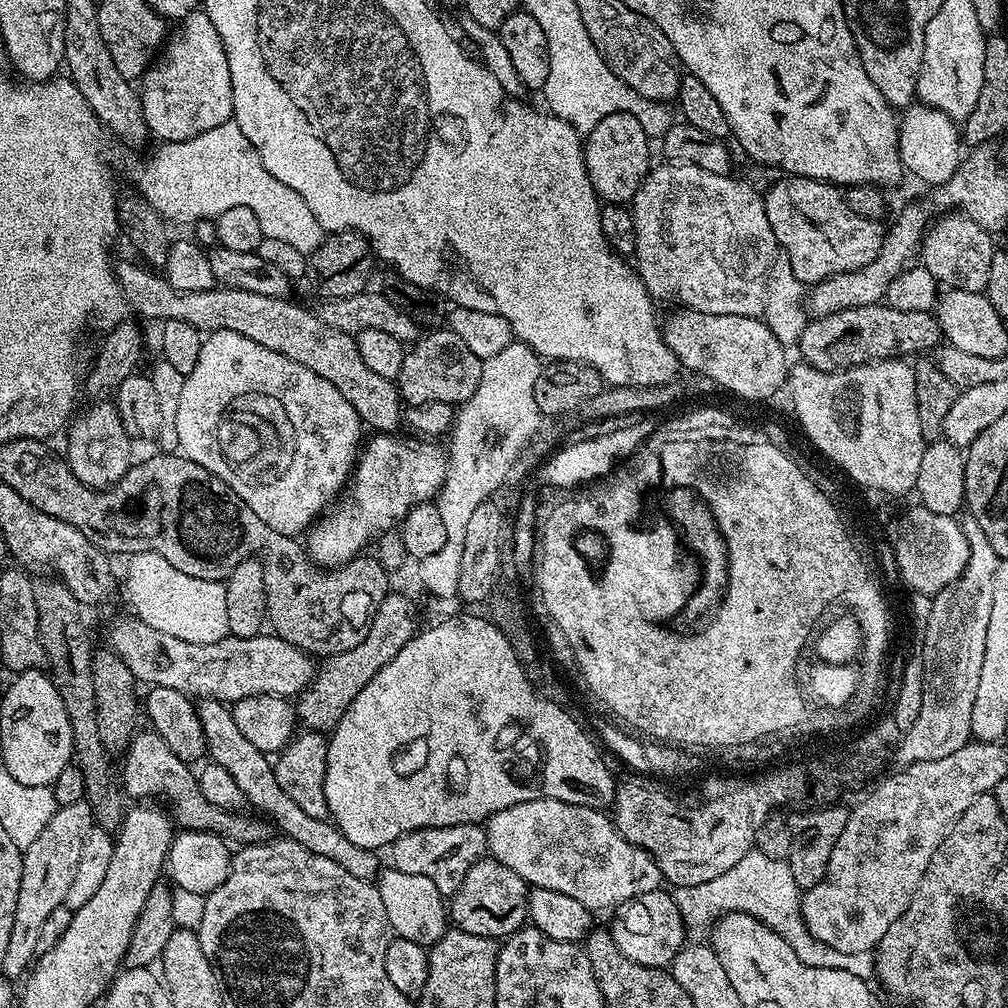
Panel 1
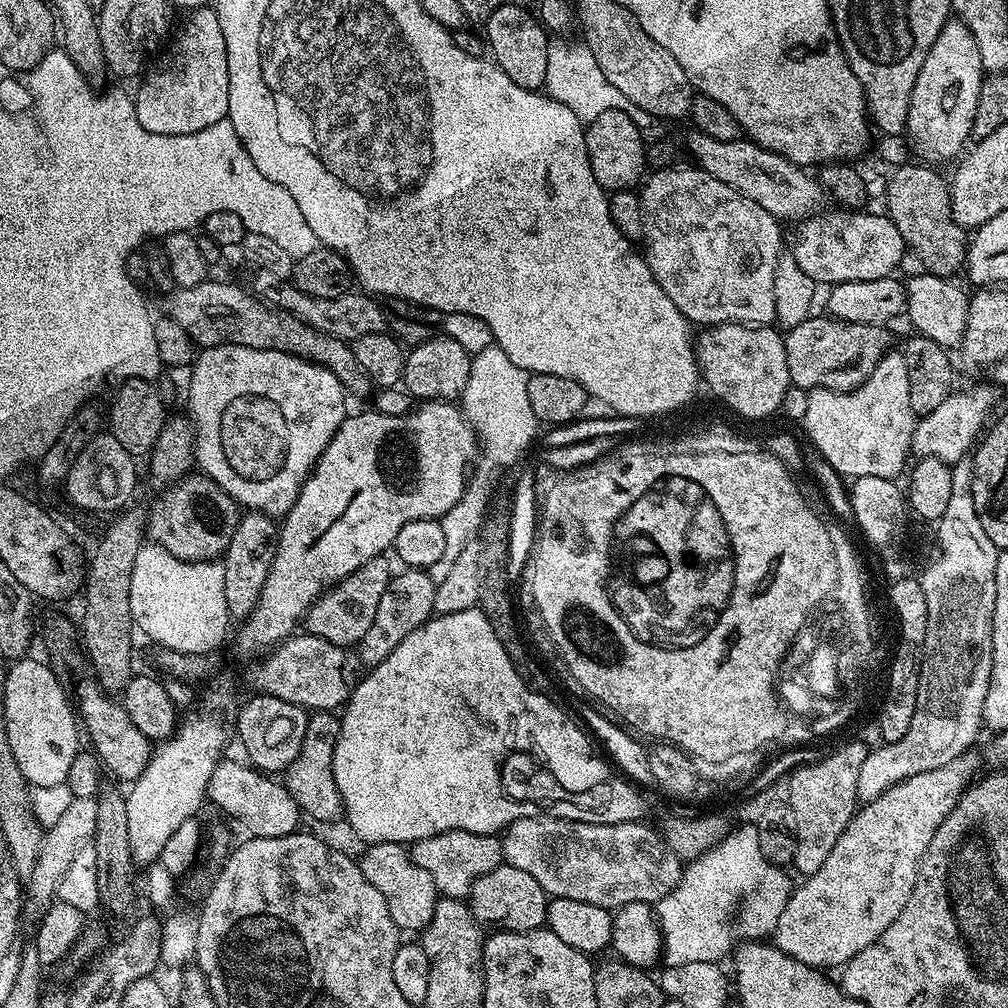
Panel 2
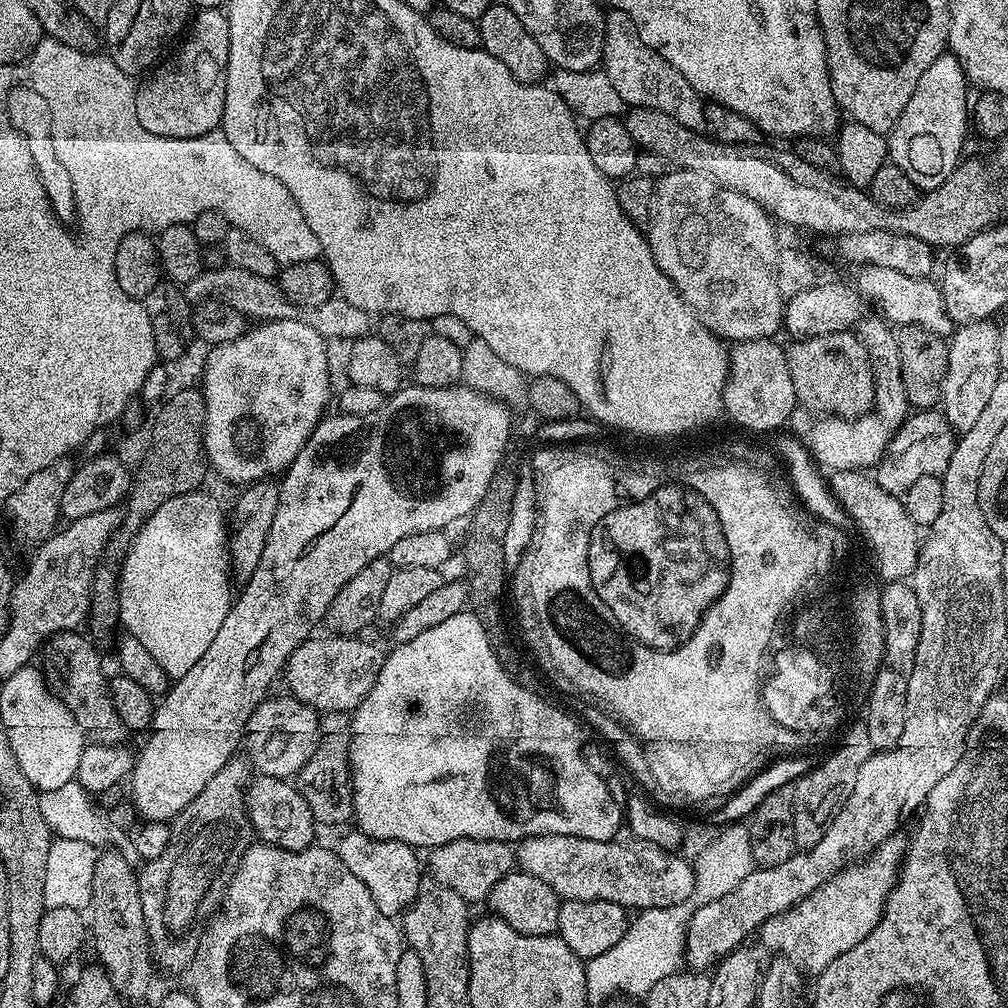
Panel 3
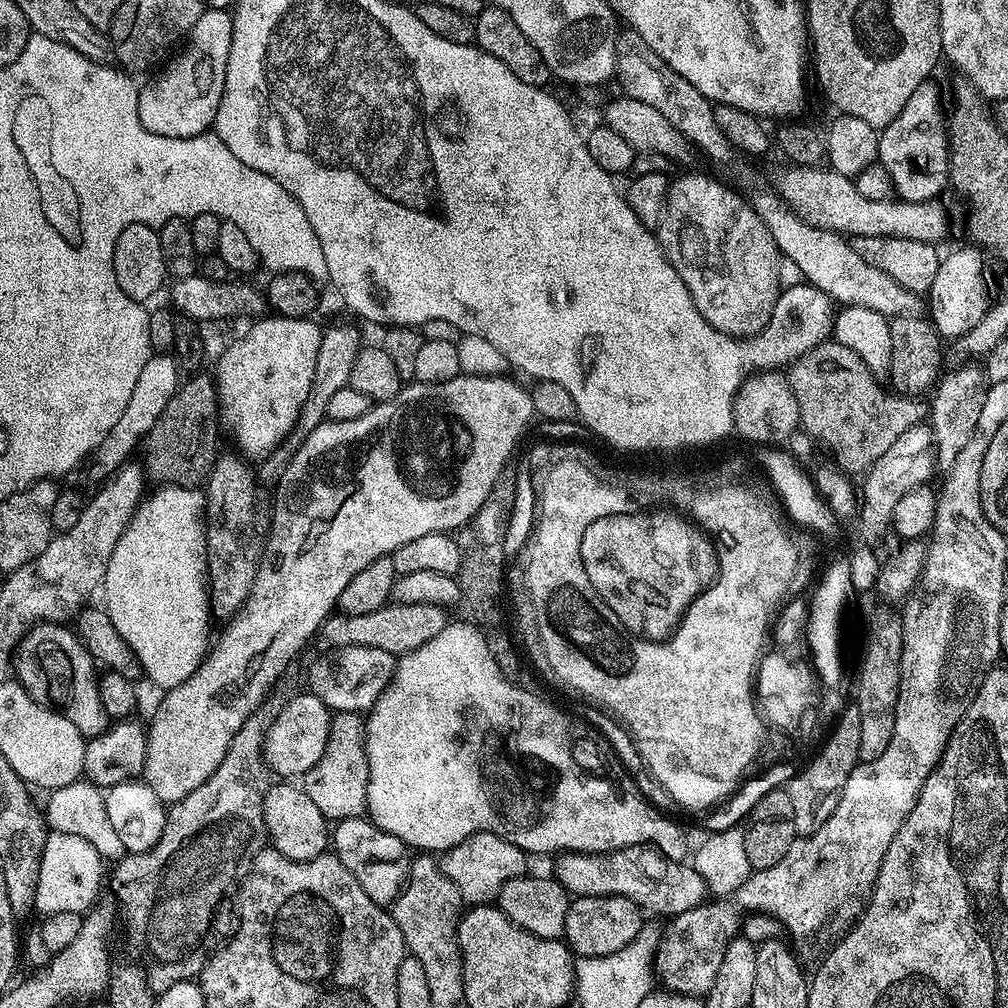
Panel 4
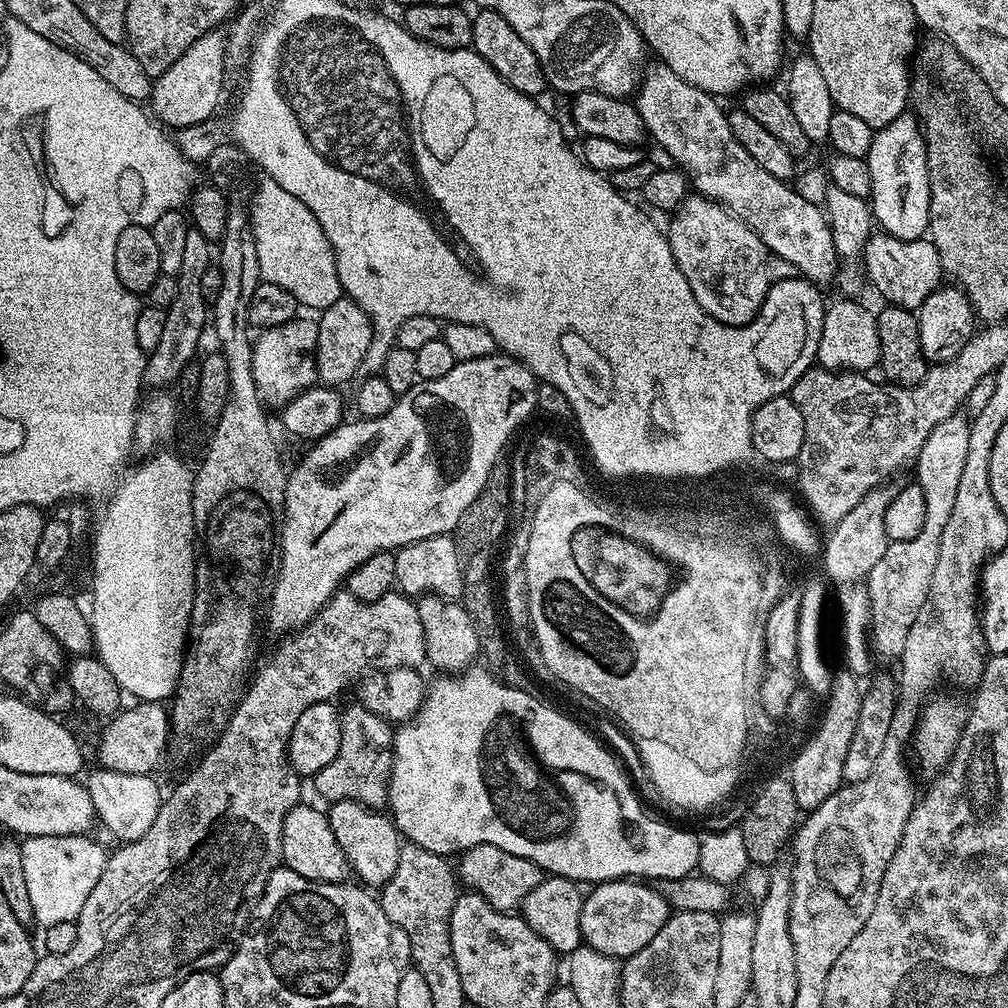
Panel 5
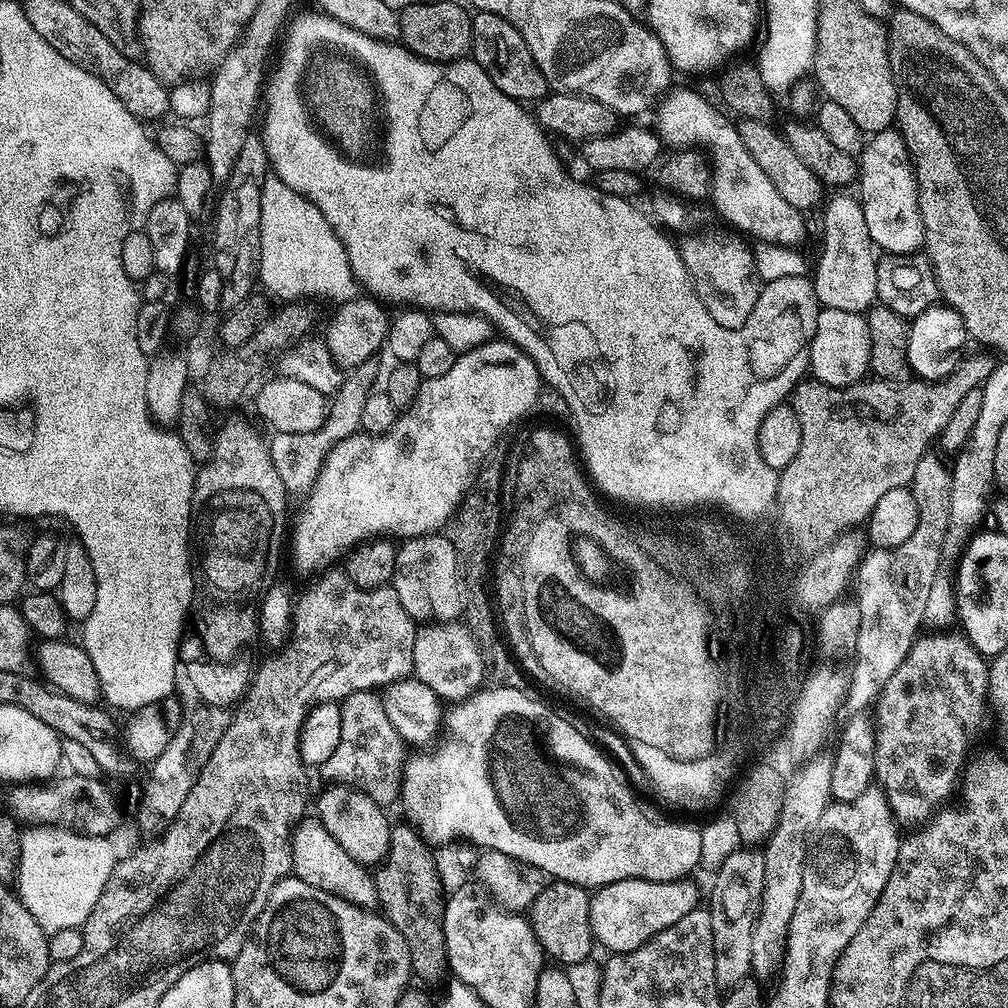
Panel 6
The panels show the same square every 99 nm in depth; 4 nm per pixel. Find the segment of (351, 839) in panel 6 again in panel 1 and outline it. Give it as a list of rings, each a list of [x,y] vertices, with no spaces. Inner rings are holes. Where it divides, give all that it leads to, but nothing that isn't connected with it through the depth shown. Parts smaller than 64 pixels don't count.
[[[388,866],[379,873],[378,887],[382,894],[382,906],[386,906],[388,927],[401,940],[418,942],[418,946],[431,949],[450,927],[450,912],[446,898],[422,874],[402,874],[397,868]]]

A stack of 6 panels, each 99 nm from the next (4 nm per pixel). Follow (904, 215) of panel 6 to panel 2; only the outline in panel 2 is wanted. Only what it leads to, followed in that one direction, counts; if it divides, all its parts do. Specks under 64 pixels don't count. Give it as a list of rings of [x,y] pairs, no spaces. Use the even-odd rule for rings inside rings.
[[[959,18],[948,19],[934,46],[930,46],[930,54],[926,54],[926,62],[922,62],[918,82],[914,82],[914,90],[910,94],[906,136],[921,150],[921,161],[955,161],[965,151],[972,134],[978,94],[985,75],[974,36]]]

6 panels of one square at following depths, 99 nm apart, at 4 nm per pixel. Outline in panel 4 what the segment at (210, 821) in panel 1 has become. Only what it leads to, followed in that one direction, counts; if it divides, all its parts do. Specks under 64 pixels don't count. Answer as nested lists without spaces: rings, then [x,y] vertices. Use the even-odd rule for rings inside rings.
[[[41,622],[31,628],[32,644],[40,644],[40,662],[44,660],[44,668],[48,668],[48,680],[52,680],[52,696],[56,700],[68,700],[68,708],[63,711],[74,726],[86,738],[102,734],[110,726],[110,717],[100,701],[97,665],[80,637],[71,627],[60,622]],[[52,668],[56,668],[56,676],[52,676]]]

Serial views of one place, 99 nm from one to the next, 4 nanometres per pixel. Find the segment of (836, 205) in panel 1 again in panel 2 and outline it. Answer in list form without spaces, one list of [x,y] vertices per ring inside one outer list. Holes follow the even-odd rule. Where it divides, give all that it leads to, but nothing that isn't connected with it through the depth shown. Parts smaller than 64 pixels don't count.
[[[835,210],[836,212],[821,211],[819,214],[803,221],[799,225],[800,237],[796,240],[796,248],[791,249],[792,257],[802,266],[805,274],[815,280],[817,285],[835,286],[846,282],[859,280],[873,280],[883,276],[893,275],[896,267],[906,256],[906,245],[902,234],[898,234],[898,226],[894,226],[892,219],[886,214],[875,216],[869,210]]]

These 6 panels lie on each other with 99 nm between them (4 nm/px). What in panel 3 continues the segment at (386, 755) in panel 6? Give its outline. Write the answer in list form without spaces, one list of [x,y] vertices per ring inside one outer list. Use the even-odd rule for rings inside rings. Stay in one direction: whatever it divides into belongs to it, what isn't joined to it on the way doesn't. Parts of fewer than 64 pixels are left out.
[[[326,712],[320,716],[320,741],[316,743],[316,749],[302,766],[302,770],[296,773],[294,785],[301,797],[306,800],[317,825],[344,824],[353,819],[352,815],[352,777],[348,766],[348,743],[352,737],[352,721],[347,712]]]

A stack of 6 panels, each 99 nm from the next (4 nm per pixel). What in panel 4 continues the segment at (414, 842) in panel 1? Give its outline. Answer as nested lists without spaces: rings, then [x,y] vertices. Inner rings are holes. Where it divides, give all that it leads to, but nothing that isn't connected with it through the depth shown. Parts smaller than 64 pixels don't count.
[[[476,832],[439,857],[440,869],[454,886],[458,886],[461,901],[468,906],[491,905],[506,882],[529,871],[528,860],[526,853],[514,846],[514,842],[506,842],[506,838],[498,838],[498,834],[489,832]]]

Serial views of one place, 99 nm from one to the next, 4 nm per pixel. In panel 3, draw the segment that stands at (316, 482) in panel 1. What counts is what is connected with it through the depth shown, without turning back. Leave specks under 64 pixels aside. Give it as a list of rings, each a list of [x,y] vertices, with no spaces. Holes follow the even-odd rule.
[[[307,319],[260,322],[238,338],[217,344],[206,358],[204,393],[204,452],[213,473],[232,484],[247,486],[287,472],[328,404],[328,348]]]

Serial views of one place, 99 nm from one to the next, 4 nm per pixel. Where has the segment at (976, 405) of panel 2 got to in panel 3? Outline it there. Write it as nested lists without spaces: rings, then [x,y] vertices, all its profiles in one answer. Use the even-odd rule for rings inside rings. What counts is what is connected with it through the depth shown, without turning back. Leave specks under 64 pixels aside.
[[[913,411],[908,419],[905,420],[903,426],[892,435],[892,441],[888,443],[888,448],[885,450],[884,456],[880,459],[880,463],[876,465],[874,469],[876,483],[884,491],[902,494],[906,490],[910,490],[910,486],[914,486],[914,482],[918,482],[918,478],[922,478],[923,476],[943,477],[946,466],[950,462],[950,454],[954,454],[954,446],[957,439],[957,433],[953,432],[950,422],[944,417],[943,411]]]

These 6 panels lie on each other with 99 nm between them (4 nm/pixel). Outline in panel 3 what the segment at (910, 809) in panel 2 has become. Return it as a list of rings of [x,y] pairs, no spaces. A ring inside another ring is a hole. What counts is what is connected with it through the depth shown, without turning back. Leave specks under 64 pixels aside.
[[[897,834],[884,840],[874,852],[847,865],[837,876],[831,876],[802,902],[765,920],[758,929],[761,942],[776,952],[772,954],[794,962],[802,974],[818,974],[826,970],[838,954],[846,954],[846,950],[858,946],[858,942],[878,926],[888,895],[896,884],[906,851],[906,840],[902,836]]]

